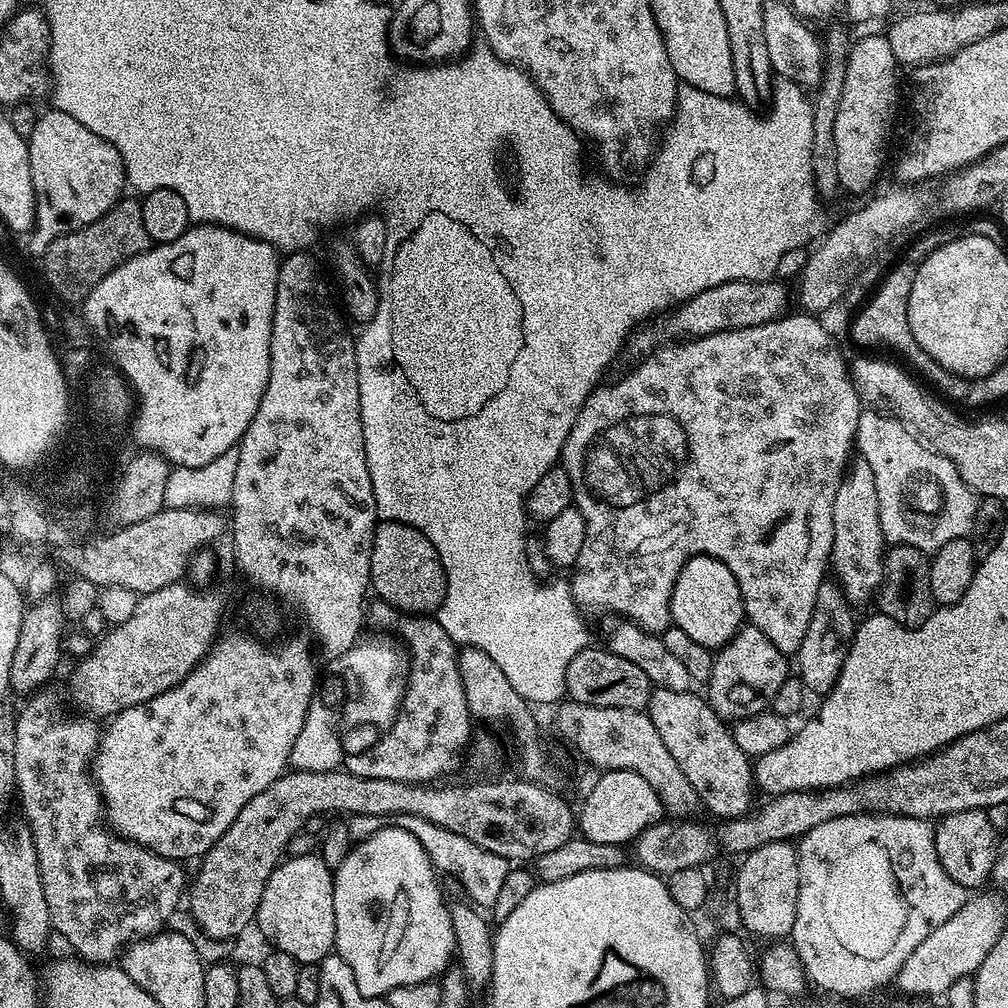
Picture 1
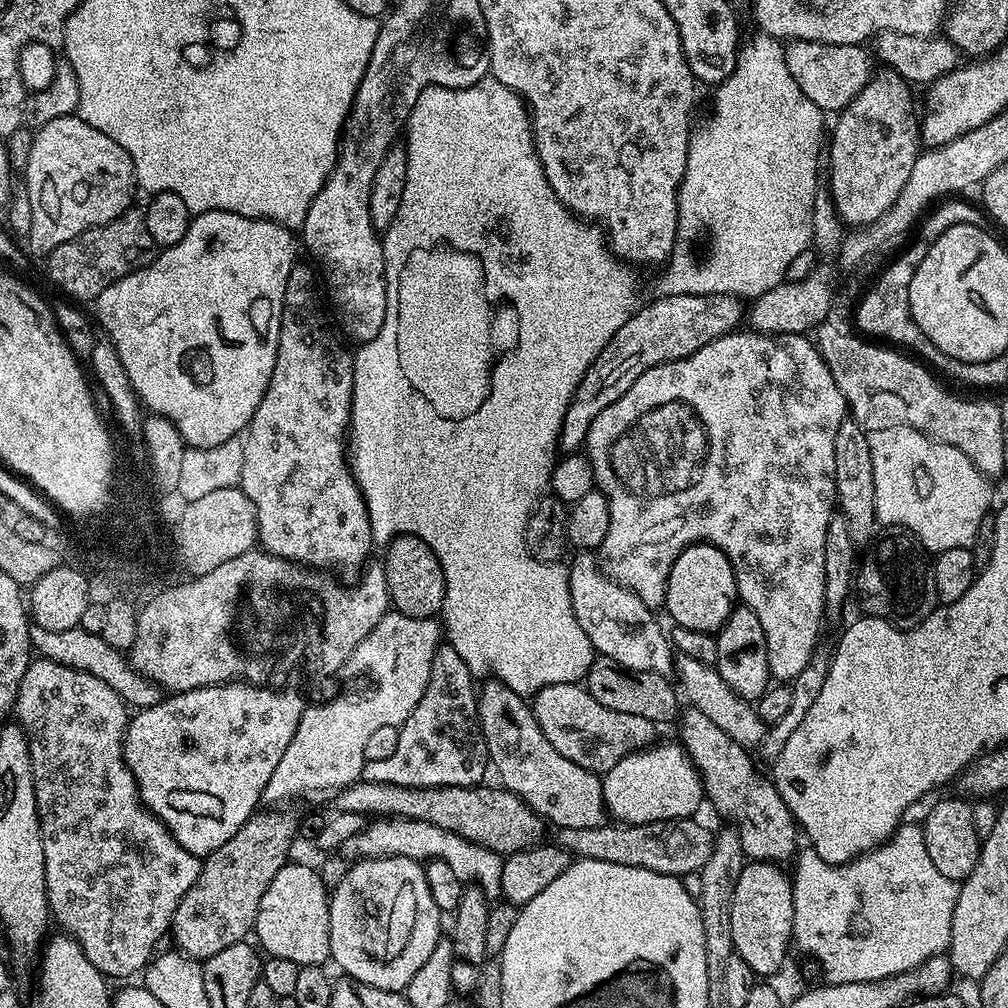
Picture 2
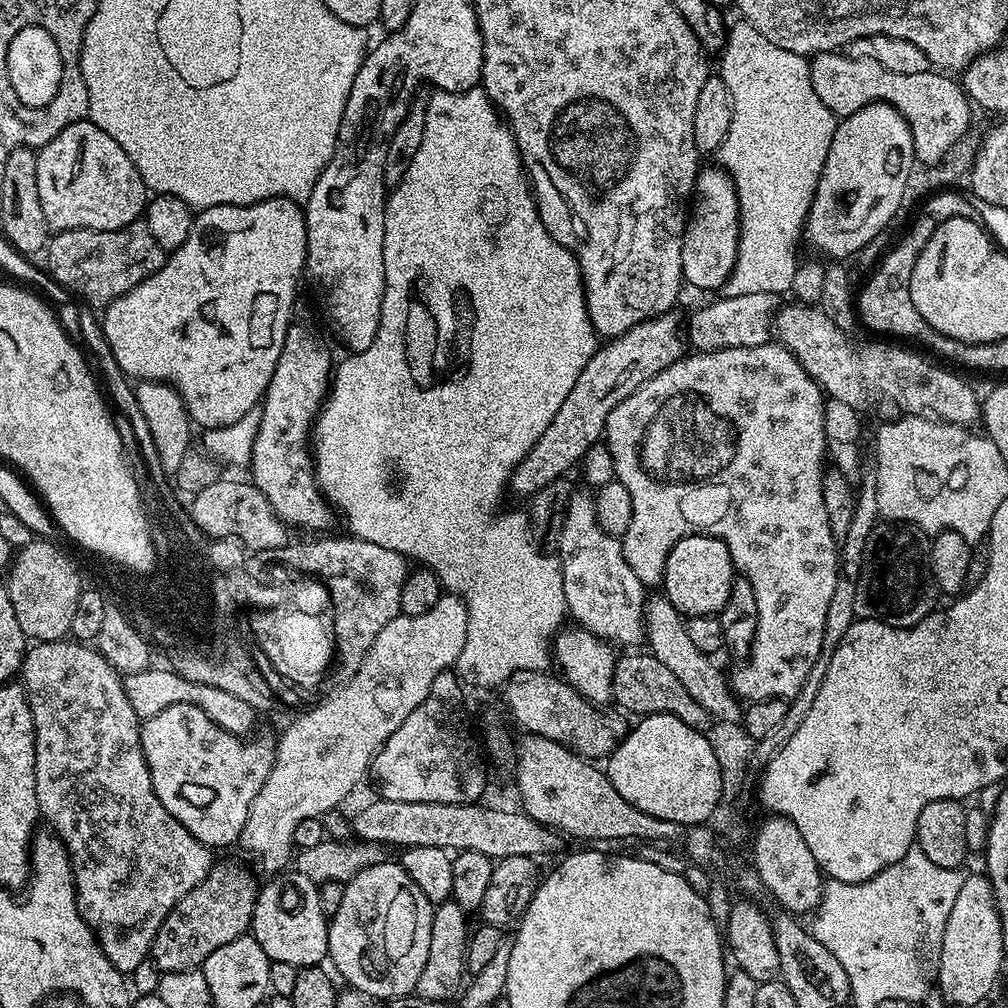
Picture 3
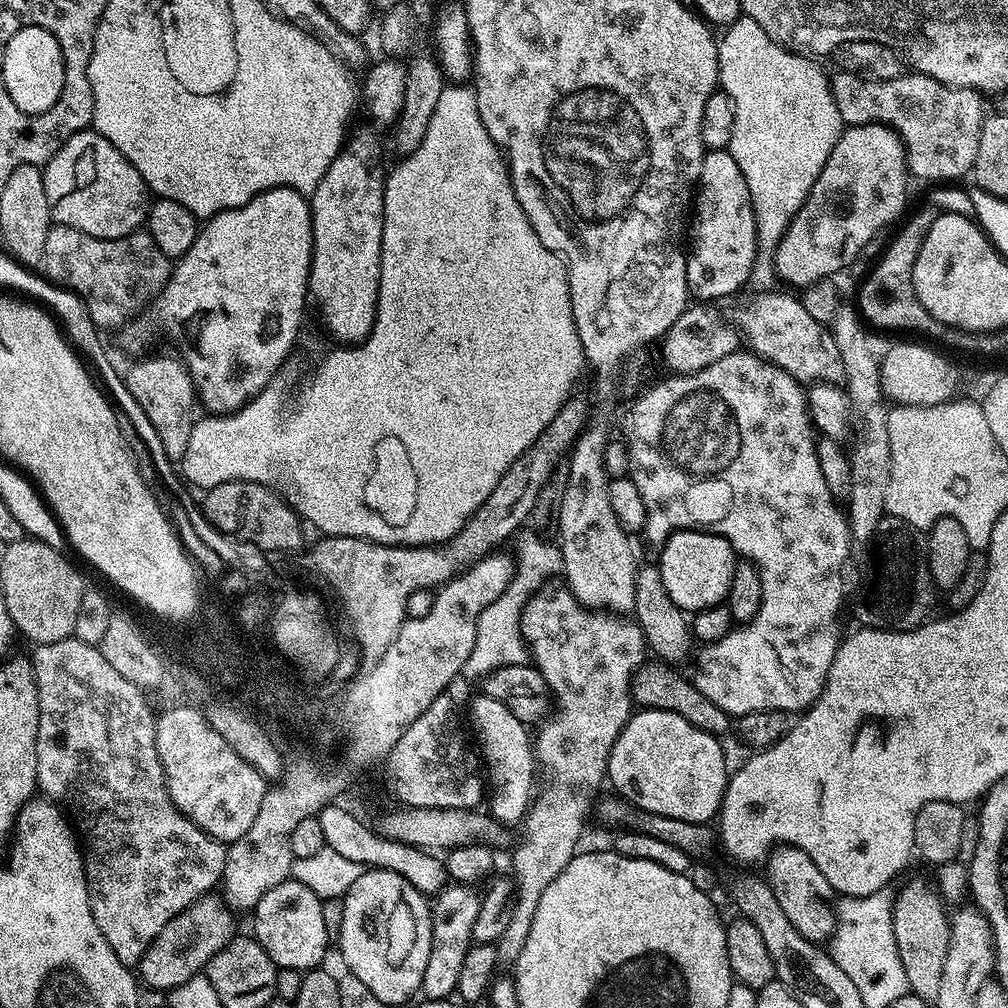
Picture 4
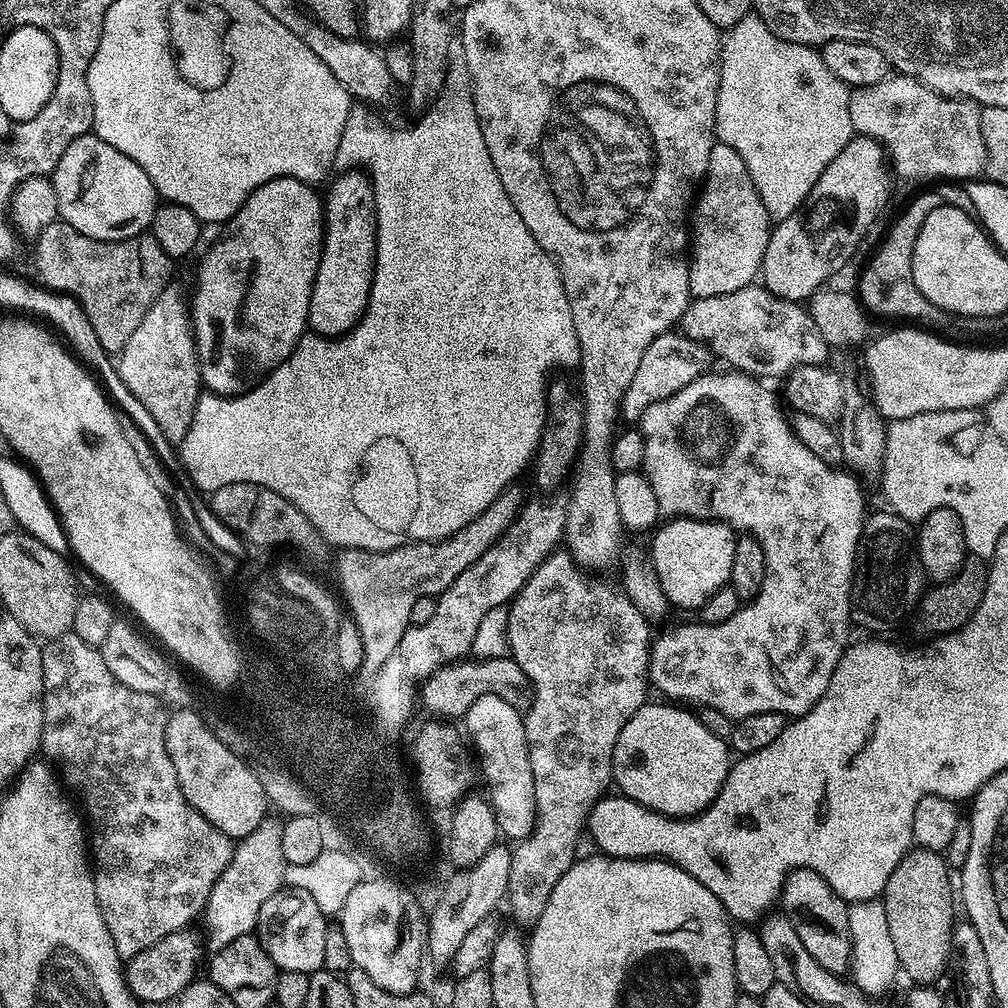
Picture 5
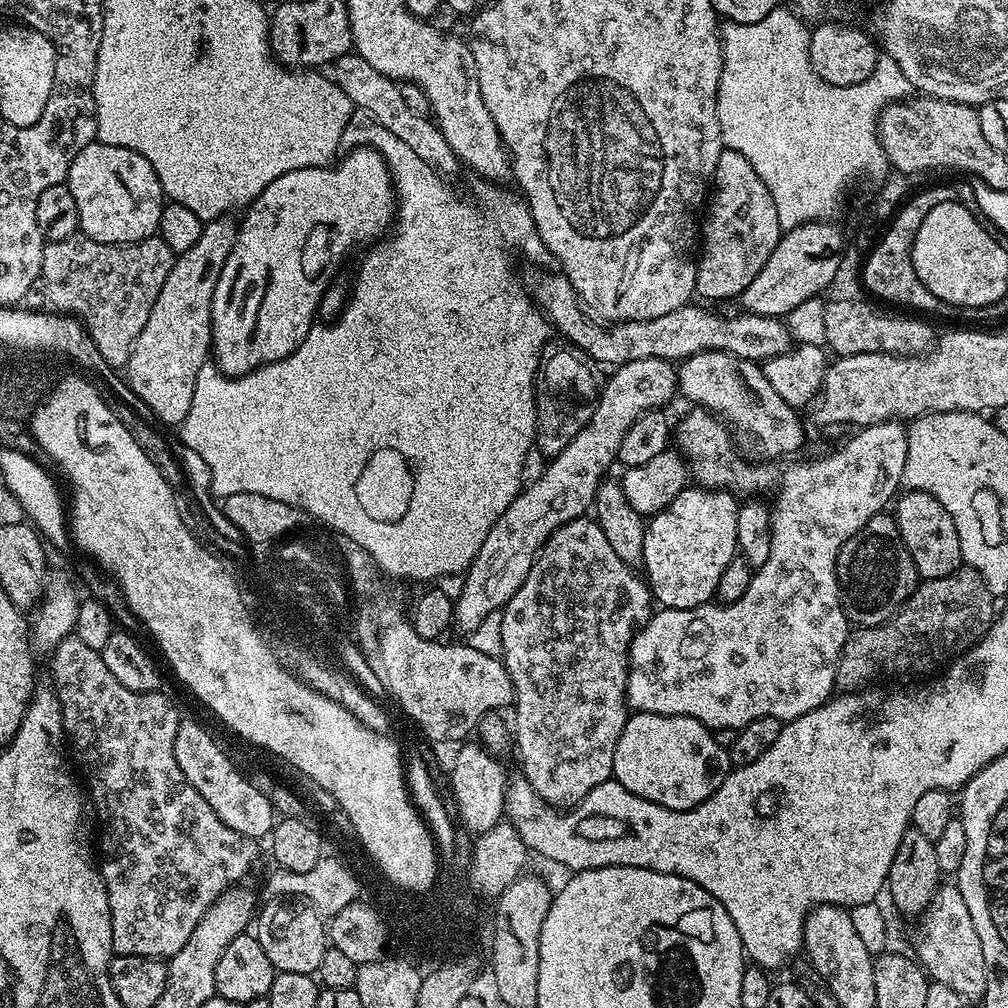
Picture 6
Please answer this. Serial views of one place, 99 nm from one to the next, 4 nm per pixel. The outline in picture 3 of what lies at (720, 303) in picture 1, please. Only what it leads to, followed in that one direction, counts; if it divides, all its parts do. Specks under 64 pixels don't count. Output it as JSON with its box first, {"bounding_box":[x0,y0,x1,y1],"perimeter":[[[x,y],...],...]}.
{"bounding_box":[511,314,686,498],"perimeter":[[[676,314],[644,320],[622,335],[611,337],[605,344],[608,344],[605,348],[604,345],[597,347],[590,362],[586,362],[582,374],[578,374],[578,382],[574,382],[570,394],[566,394],[566,402],[562,402],[550,426],[546,426],[542,438],[538,438],[526,458],[518,462],[512,472],[511,491],[530,498],[542,490],[542,486],[550,486],[550,482],[567,477],[568,471],[575,464],[577,467],[595,444],[601,443],[610,410],[634,394],[634,390],[641,388],[647,380],[681,359],[686,352],[682,343],[682,320]]]}

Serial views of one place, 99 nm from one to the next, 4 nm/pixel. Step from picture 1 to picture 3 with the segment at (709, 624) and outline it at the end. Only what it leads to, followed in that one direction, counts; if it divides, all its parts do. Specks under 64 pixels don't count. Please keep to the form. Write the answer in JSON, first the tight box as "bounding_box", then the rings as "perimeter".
{"bounding_box":[662,536,733,617],"perimeter":[[[684,536],[673,546],[666,558],[662,592],[685,617],[714,616],[726,606],[733,579],[730,550],[726,550],[720,537]]]}

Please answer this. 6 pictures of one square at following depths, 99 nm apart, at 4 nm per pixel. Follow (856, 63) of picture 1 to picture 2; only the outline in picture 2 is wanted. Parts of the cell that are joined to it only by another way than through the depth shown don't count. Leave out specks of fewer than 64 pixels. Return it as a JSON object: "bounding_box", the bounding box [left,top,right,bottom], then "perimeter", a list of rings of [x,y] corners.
{"bounding_box":[826,70,921,226],"perimeter":[[[880,70],[873,75],[871,80],[868,80],[862,90],[855,98],[844,108],[844,111],[835,117],[836,125],[831,125],[830,140],[832,136],[832,145],[827,145],[826,148],[826,170],[828,166],[828,180],[826,180],[827,187],[831,191],[833,204],[836,207],[837,214],[845,225],[848,226],[863,226],[865,224],[872,224],[878,218],[882,218],[882,214],[886,214],[886,210],[890,208],[892,203],[896,200],[898,194],[902,190],[902,186],[906,186],[906,178],[910,178],[910,170],[914,170],[914,162],[918,155],[918,147],[921,143],[920,126],[918,123],[918,116],[912,113],[912,92],[908,81],[903,80],[897,72],[891,70]]]}

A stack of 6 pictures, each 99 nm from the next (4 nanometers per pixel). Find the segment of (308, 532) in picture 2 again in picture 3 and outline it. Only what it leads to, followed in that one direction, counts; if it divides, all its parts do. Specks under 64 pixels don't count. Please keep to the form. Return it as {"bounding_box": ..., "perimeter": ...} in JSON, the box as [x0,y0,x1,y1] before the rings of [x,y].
{"bounding_box":[251,322,334,534],"perimeter":[[[293,322],[288,325],[286,338],[282,346],[282,354],[278,358],[278,366],[270,378],[270,386],[264,391],[264,398],[259,405],[260,425],[258,434],[254,438],[252,447],[251,483],[256,485],[262,494],[266,494],[266,502],[278,514],[278,518],[285,525],[297,524],[300,528],[309,528],[309,533],[324,534],[329,531],[334,517],[334,509],[328,503],[320,485],[316,482],[316,470],[314,467],[314,456],[310,451],[310,433],[313,431],[316,417],[320,415],[325,400],[328,399],[330,377],[334,372],[334,359],[332,352],[324,345],[324,340],[308,324]]]}

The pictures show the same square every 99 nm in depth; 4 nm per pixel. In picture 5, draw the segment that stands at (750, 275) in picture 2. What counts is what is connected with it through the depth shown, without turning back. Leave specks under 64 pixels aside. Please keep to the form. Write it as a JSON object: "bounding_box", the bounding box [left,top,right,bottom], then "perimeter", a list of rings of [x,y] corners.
{"bounding_box":[716,14,854,222],"perimeter":[[[749,14],[745,20],[723,33],[720,46],[720,89],[716,103],[716,140],[726,146],[734,146],[734,150],[742,154],[742,162],[746,162],[746,170],[750,170],[754,186],[760,191],[762,202],[773,221],[779,222],[790,218],[790,214],[804,207],[810,190],[814,190],[826,166],[830,166],[830,162],[834,162],[834,158],[838,158],[838,154],[854,139],[850,120],[851,98],[852,92],[849,85],[842,83],[834,74],[830,74],[830,70],[824,64],[823,55],[815,47],[807,44],[792,44],[782,39],[778,34],[771,32],[768,25],[755,15]]]}

